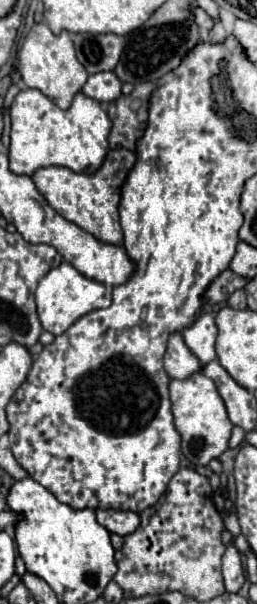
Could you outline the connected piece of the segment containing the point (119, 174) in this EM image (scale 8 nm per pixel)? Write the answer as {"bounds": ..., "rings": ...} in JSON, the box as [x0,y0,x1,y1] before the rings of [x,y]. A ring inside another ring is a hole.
{"bounds":[32,149,136,247],"rings":[[[112,149],[106,155],[102,167],[94,175],[74,173],[66,167],[44,167],[32,175],[32,181],[36,183],[38,191],[46,197],[50,207],[56,209],[64,219],[76,223],[80,229],[88,231],[102,243],[122,247],[122,227],[120,227],[118,207],[120,207],[122,185],[126,183],[126,177],[134,165],[136,165],[136,155],[132,151]]]}

